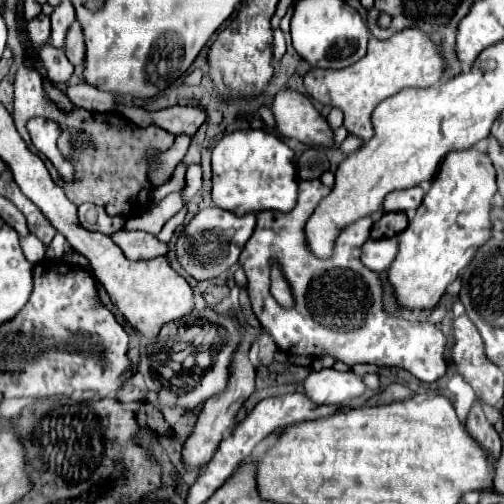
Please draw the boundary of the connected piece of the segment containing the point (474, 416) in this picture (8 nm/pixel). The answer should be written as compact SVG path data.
M479 401L473 403L473 409L467 417L465 427L467 427L467 433L471 433L471 437L475 437L479 441L479 445L483 445L483 449L487 449L491 453L491 457L495 457L495 461L501 457L499 433L493 429L493 425L483 415L483 407Z

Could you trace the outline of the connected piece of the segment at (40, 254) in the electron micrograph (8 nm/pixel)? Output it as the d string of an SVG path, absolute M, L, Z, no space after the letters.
M29 235L29 237L23 237L21 239L21 247L25 251L25 257L31 261L31 263L39 263L45 259L45 251L47 251L47 245L43 241L39 241L35 235Z

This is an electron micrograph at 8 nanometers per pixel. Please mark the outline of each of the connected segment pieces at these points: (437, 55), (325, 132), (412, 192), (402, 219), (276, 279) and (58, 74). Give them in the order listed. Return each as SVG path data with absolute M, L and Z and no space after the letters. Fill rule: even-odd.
M409 27L385 41L371 37L367 55L347 69L307 71L303 85L307 93L319 103L331 105L343 111L343 127L351 135L357 135L359 139L369 141L369 137L373 137L373 125L371 125L373 109L387 97L399 93L399 89L427 87L427 85L439 83L443 79L443 73L441 73L443 67L445 67L445 59L443 59L441 47L433 43L431 37L423 33L421 29Z
M283 89L273 97L271 111L281 135L307 145L333 145L331 127L305 95Z
M411 187L403 191L393 191L385 197L385 211L409 211L417 209L421 205L425 191L421 187Z
M383 213L381 219L371 227L371 239L395 237L405 227L407 227L407 215L405 213Z
M273 269L271 273L271 295L275 297L275 301L279 301L279 305L283 305L285 309L289 309L293 303L293 293L291 293L291 285L289 281L283 277L283 273L279 273L279 269Z
M43 43L43 45L39 45L37 51L47 69L47 77L59 87L65 85L73 75L73 65L67 61L63 49L55 49L53 45Z

